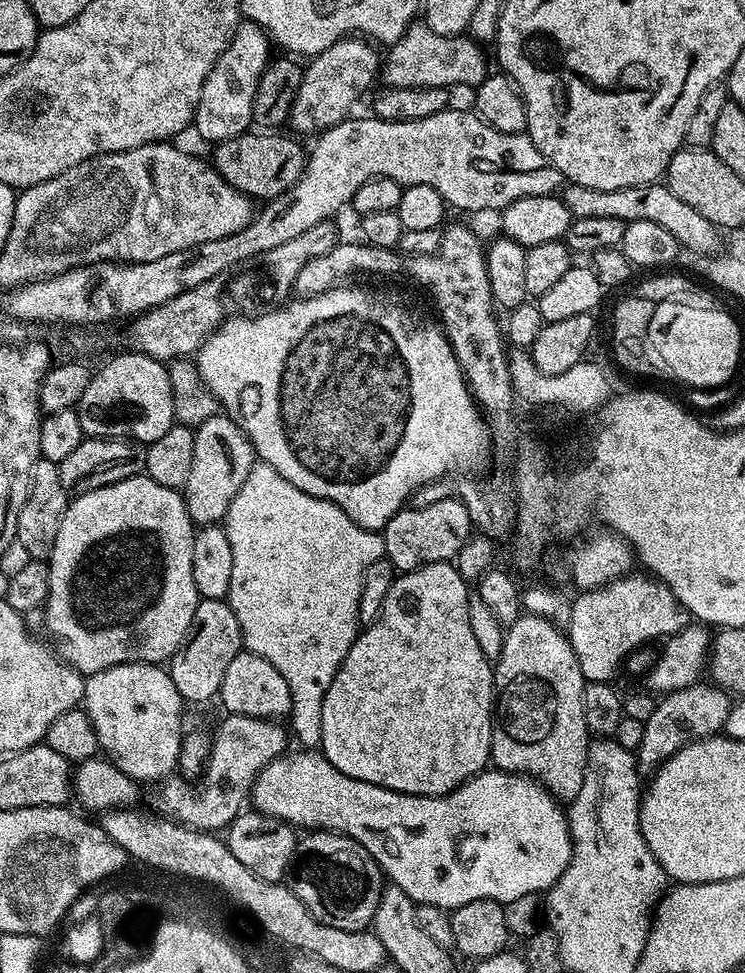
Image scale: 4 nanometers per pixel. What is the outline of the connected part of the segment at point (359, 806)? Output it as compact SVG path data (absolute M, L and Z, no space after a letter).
M296 750L291 754L278 756L265 765L256 776L250 791L250 804L253 809L267 816L273 816L279 820L284 820L290 825L300 830L331 830L343 832L345 836L351 836L357 840L364 849L378 862L380 871L391 883L398 885L411 900L417 904L429 904L435 908L445 910L455 910L466 906L466 902L478 902L479 900L497 900L500 904L514 902L514 898L523 896L534 896L547 893L552 883L563 874L566 866L572 857L572 839L568 829L568 817L561 801L555 796L551 796L538 780L533 780L531 776L517 774L515 772L501 772L499 770L485 770L477 776L473 776L460 787L449 792L447 796L411 796L405 792L395 792L389 788L379 788L370 782L362 782L358 778L350 778L342 774L331 764L326 757L316 750Z

